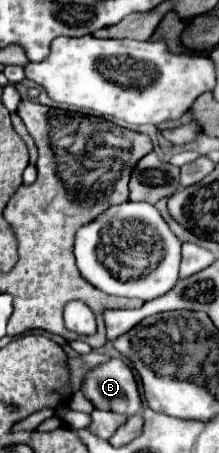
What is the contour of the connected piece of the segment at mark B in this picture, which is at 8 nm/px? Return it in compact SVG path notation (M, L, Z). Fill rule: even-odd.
M110 359L90 371L82 383L82 391L98 409L126 415L136 415L142 411L136 379L122 359Z

